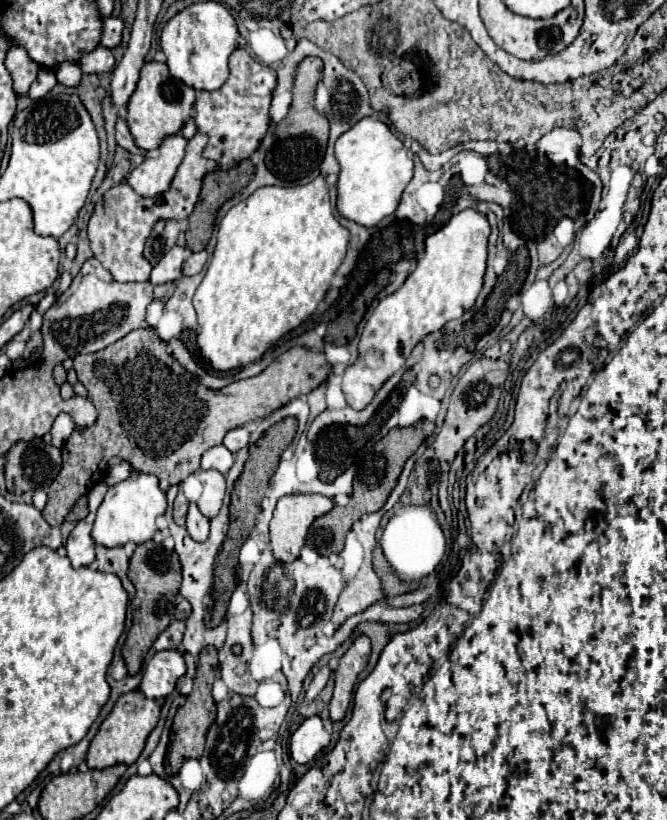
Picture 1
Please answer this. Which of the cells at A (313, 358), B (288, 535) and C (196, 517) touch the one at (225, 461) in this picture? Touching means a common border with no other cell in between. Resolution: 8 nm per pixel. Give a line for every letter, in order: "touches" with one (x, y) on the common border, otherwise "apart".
A: touches (206, 451)
B: apart
C: apart

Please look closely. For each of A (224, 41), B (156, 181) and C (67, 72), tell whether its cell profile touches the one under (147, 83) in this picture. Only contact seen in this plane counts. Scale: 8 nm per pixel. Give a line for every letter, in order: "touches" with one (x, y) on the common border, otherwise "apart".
A: touches (177, 78)
B: touches (163, 140)
C: apart

